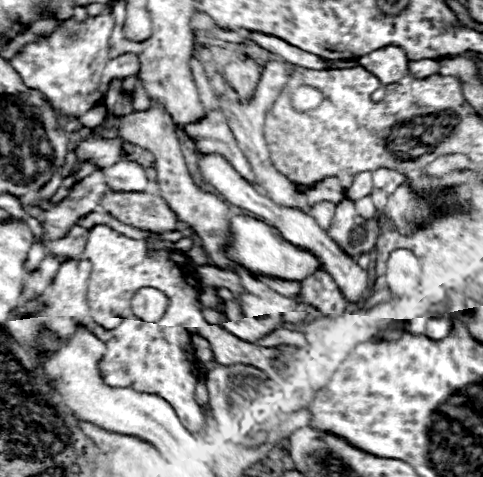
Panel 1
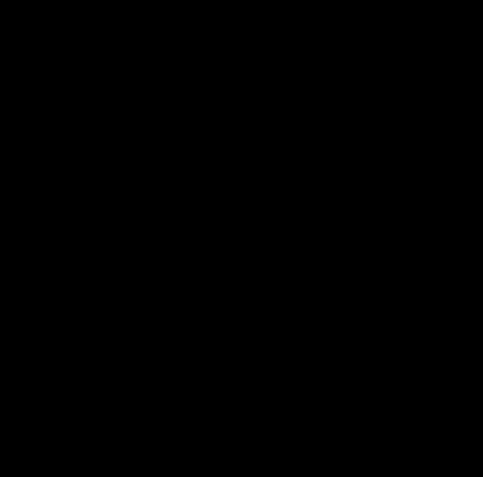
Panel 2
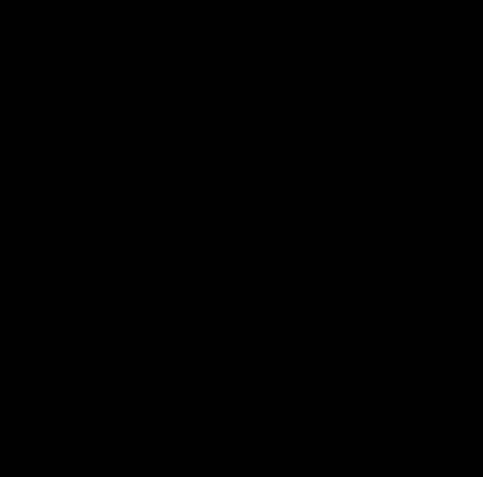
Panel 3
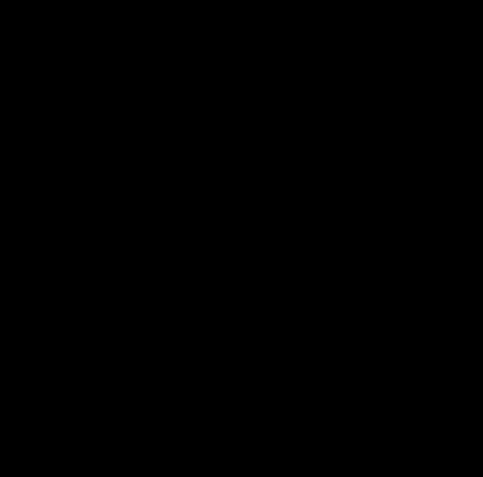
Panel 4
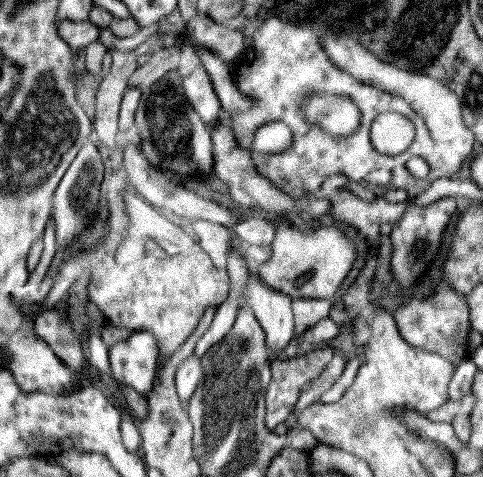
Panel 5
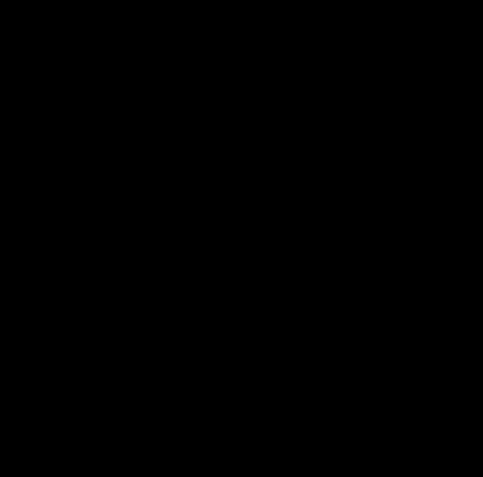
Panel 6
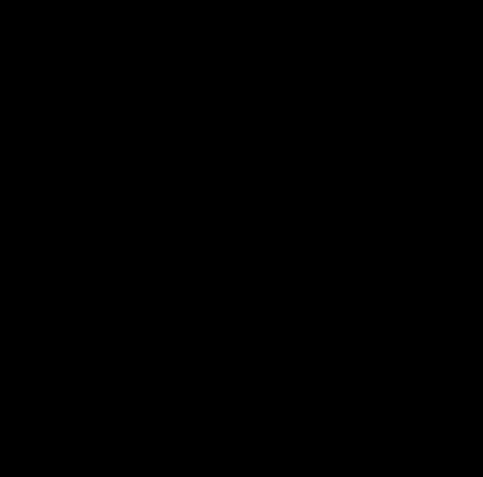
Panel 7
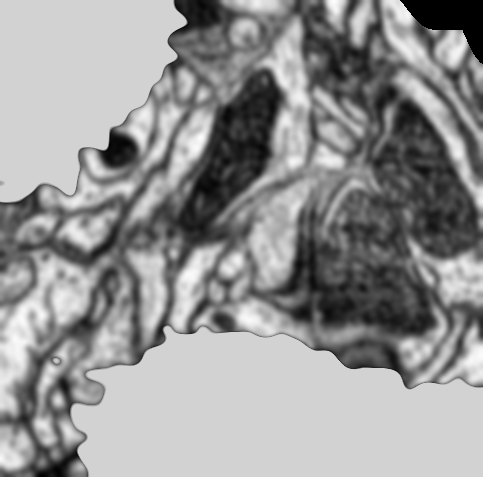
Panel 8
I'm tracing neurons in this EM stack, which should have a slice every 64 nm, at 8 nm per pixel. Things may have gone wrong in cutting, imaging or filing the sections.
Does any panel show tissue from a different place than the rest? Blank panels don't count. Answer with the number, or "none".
none

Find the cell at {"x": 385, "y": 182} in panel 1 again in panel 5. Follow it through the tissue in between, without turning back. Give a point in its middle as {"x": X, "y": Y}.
{"x": 187, "y": 378}

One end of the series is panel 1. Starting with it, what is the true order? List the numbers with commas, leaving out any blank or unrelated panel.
1, 5, 8

